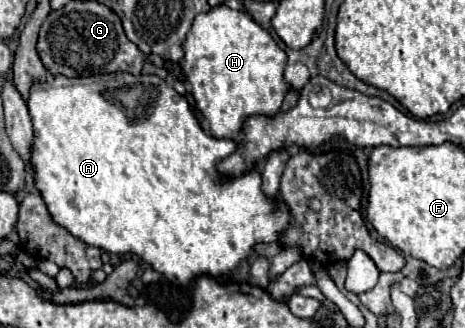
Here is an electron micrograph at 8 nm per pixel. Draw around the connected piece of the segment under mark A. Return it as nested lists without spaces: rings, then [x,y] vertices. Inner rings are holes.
[[[106,73],[106,75],[88,75],[88,77],[74,77],[68,79],[66,75],[52,75],[50,81],[34,81],[30,87],[30,99],[28,99],[28,109],[30,109],[30,119],[34,127],[34,139],[32,139],[32,157],[30,165],[34,169],[34,187],[40,191],[44,197],[44,203],[48,207],[48,213],[52,215],[52,221],[64,229],[68,229],[74,237],[80,241],[92,245],[92,247],[102,247],[108,253],[134,253],[152,269],[160,271],[168,279],[178,279],[182,285],[188,285],[194,277],[198,275],[226,275],[238,267],[242,259],[248,259],[252,255],[252,247],[256,243],[270,243],[278,241],[278,237],[286,231],[290,223],[290,215],[284,213],[270,201],[262,189],[260,189],[260,173],[258,169],[248,171],[246,175],[238,179],[222,179],[216,173],[216,163],[224,157],[228,157],[234,149],[236,143],[230,139],[212,139],[206,135],[196,121],[194,113],[188,107],[188,101],[174,91],[172,85],[168,85],[164,79],[156,75],[132,75],[132,73]]]

